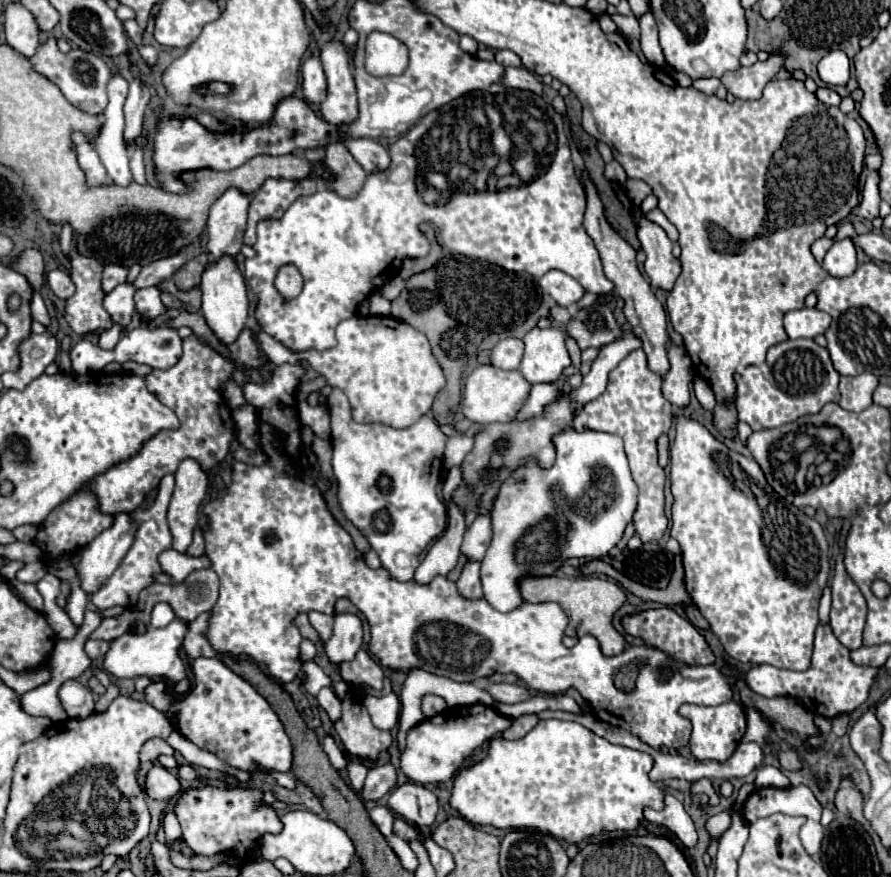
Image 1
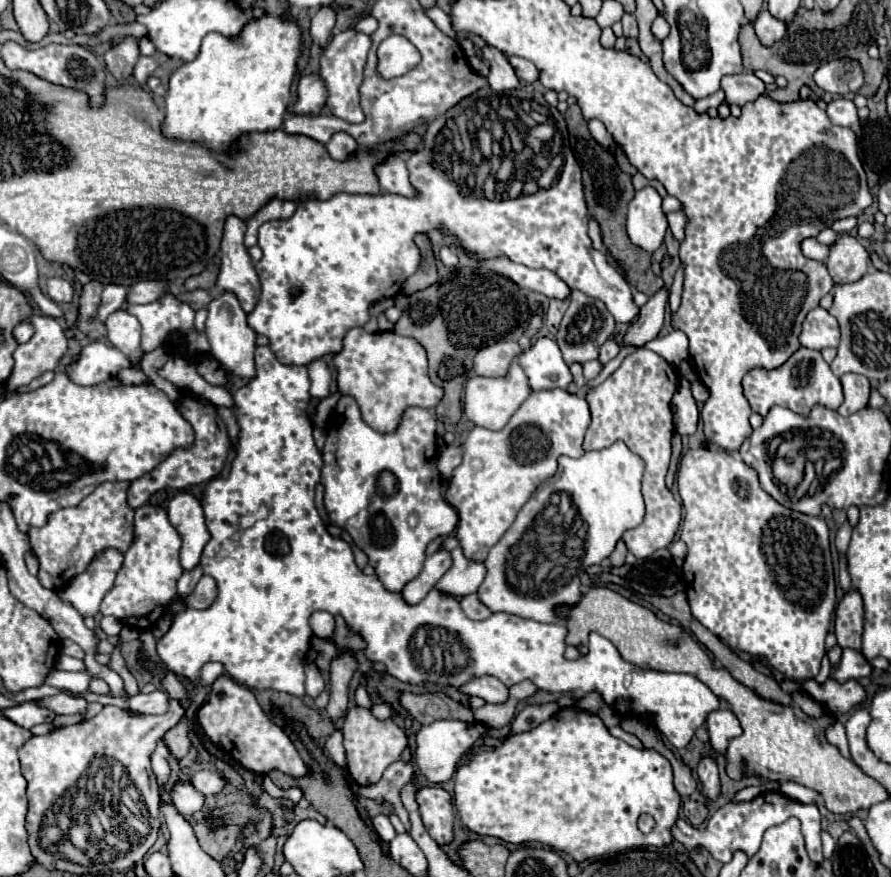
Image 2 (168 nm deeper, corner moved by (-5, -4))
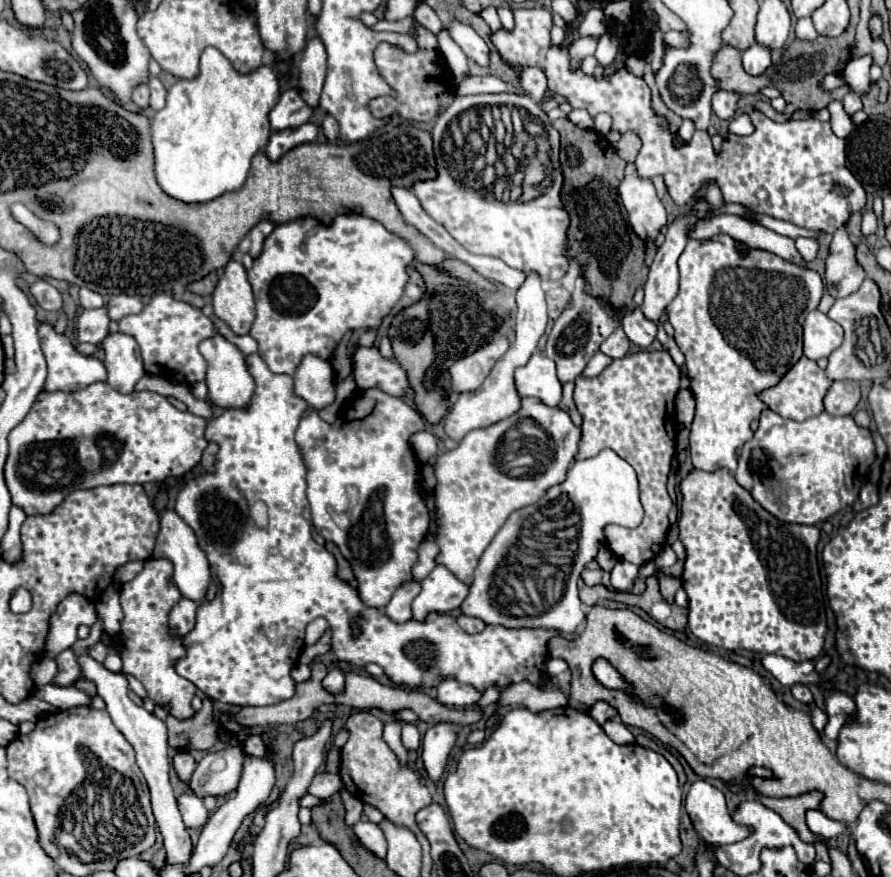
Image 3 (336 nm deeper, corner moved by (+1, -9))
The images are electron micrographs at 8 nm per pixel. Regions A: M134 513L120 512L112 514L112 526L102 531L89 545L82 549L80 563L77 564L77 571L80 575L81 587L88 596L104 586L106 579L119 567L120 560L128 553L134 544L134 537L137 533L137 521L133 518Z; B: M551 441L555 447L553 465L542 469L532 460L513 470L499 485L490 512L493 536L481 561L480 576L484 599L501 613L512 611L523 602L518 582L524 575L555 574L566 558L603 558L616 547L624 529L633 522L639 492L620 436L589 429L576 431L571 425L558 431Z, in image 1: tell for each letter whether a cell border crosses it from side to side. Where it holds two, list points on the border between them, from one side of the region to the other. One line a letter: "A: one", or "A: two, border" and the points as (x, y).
A: one
B: one

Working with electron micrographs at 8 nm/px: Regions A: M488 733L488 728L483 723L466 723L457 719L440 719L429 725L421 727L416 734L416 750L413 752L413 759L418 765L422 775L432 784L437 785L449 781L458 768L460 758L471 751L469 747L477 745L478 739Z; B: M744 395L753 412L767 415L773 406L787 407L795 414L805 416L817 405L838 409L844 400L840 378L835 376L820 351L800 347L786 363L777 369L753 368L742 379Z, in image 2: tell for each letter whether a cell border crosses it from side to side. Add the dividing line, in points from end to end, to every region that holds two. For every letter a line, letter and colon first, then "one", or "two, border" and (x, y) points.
A: one
B: one

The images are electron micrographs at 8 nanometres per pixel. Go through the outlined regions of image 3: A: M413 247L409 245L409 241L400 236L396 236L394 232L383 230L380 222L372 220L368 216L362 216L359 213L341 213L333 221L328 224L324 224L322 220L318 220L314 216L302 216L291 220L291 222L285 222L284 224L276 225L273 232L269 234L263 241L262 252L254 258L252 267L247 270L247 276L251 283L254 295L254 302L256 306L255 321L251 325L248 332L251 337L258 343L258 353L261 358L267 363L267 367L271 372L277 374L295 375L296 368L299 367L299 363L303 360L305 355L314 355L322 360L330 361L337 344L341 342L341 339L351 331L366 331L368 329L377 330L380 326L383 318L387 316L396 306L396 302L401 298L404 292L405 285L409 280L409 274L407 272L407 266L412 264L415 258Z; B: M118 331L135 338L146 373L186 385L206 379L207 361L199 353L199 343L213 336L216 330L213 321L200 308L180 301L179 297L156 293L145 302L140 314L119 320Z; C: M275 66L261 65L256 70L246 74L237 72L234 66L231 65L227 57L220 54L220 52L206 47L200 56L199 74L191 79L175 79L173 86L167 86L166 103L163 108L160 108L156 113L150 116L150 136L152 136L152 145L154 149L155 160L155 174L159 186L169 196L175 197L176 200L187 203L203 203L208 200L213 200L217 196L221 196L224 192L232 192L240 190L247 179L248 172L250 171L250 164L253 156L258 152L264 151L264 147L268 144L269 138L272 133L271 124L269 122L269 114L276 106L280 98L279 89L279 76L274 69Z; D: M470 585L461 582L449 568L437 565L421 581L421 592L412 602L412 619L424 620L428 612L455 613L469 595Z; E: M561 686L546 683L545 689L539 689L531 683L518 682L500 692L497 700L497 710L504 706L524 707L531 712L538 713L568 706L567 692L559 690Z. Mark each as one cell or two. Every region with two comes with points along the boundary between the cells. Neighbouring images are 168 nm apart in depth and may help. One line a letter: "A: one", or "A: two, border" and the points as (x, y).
A: one
B: one
C: one
D: one
E: one

